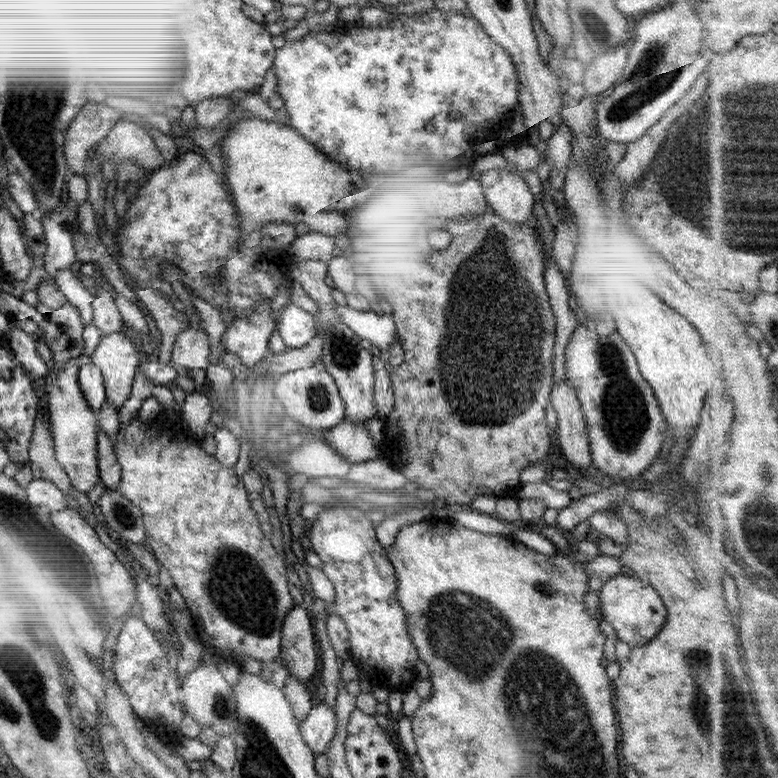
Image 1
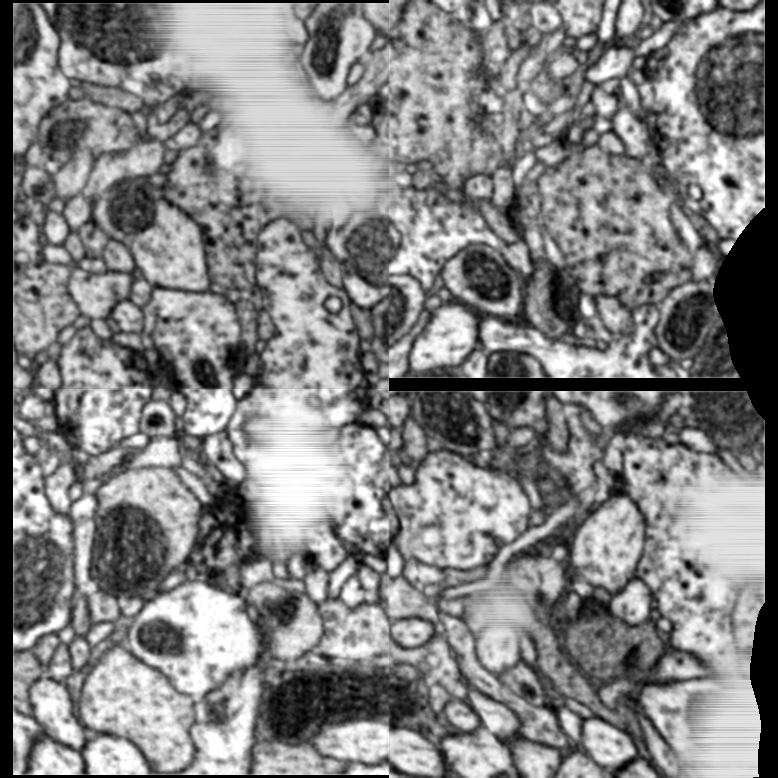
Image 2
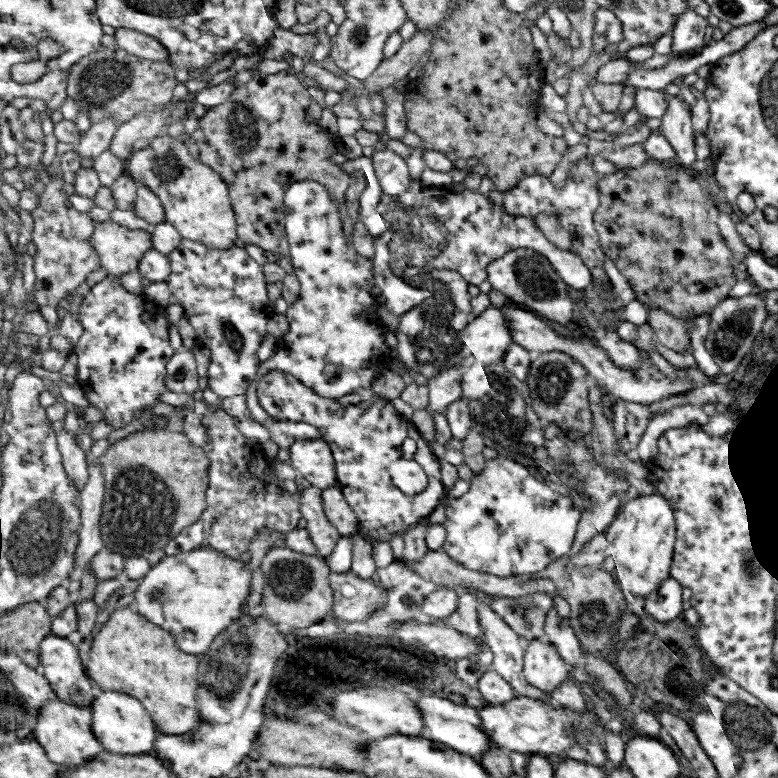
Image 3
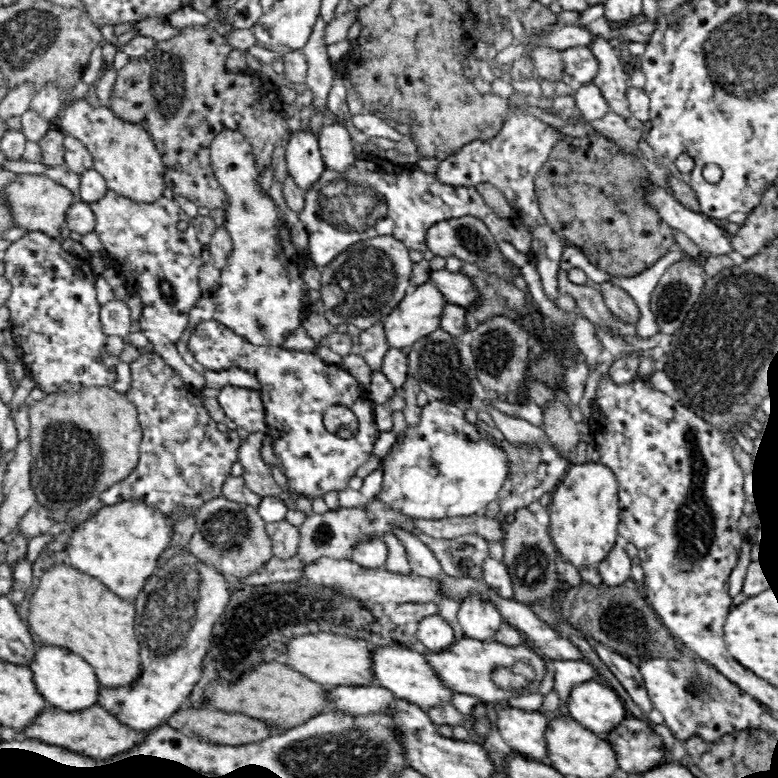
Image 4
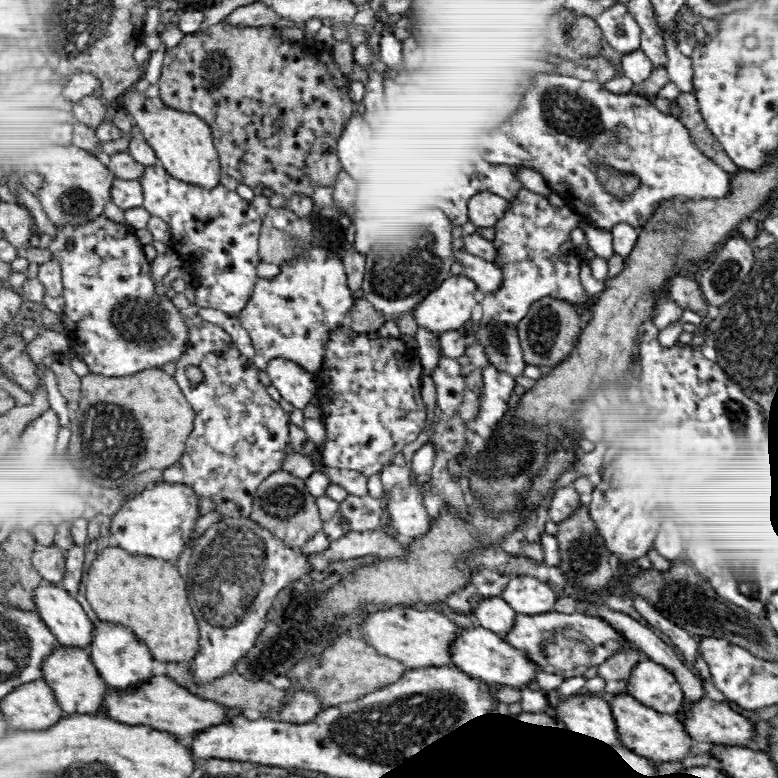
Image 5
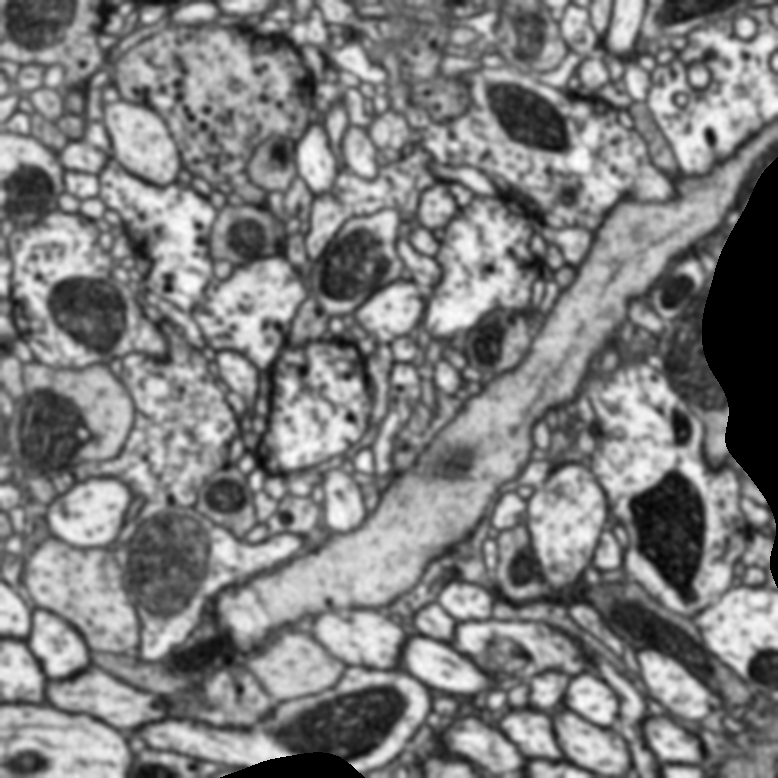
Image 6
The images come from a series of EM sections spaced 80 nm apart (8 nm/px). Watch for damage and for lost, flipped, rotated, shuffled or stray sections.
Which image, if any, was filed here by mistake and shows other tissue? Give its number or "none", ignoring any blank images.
1

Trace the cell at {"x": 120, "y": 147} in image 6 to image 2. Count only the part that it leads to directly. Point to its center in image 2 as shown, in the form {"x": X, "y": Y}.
{"x": 169, "y": 246}

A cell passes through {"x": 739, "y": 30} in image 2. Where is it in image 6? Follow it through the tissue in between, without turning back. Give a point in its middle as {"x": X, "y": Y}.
{"x": 744, "y": 95}

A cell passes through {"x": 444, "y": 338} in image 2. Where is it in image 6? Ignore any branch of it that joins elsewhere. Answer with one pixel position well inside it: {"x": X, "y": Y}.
{"x": 395, "y": 312}

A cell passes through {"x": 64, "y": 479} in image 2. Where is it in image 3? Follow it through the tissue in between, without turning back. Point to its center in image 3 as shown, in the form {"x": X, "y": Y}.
{"x": 76, "y": 461}

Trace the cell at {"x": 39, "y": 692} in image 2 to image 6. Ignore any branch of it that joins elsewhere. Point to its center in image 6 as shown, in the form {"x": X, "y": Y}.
{"x": 13, "y": 620}

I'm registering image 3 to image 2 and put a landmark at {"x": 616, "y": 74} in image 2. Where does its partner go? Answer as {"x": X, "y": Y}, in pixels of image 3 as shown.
{"x": 675, "y": 81}

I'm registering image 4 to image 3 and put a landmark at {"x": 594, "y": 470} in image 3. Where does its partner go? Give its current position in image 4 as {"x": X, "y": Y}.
{"x": 539, "y": 433}

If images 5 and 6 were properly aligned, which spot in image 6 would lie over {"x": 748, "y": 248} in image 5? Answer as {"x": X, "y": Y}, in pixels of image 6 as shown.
{"x": 699, "y": 261}

